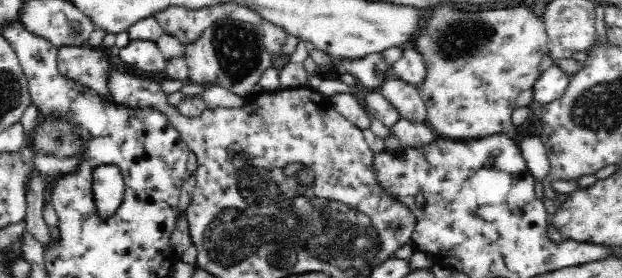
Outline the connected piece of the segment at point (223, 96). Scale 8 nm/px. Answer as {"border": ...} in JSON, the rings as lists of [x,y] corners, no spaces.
{"border":[[[188,83],[180,88],[180,94],[184,97],[198,97],[206,103],[206,108],[214,109],[237,109],[242,108],[247,103],[246,97],[238,96],[236,93],[214,86],[212,88],[202,88],[198,84]]]}

